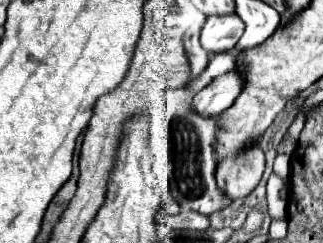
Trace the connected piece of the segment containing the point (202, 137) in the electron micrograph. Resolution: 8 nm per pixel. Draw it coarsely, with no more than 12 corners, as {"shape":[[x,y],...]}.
{"shape":[[169,100],[171,190],[181,208],[231,204],[215,184],[215,122]]}

